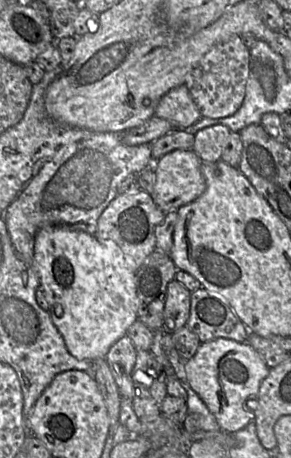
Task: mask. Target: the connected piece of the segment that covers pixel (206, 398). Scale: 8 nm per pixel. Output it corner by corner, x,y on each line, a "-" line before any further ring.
225,338
200,343
196,354
186,362
189,385
214,415
220,429
226,433
235,433
254,421
253,408
256,404
260,384
269,372
270,368
248,343
239,343

